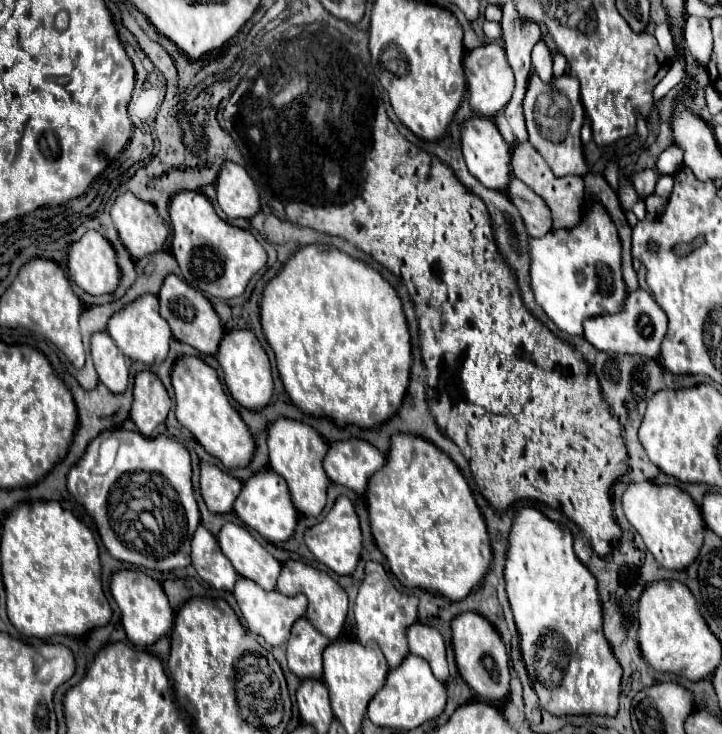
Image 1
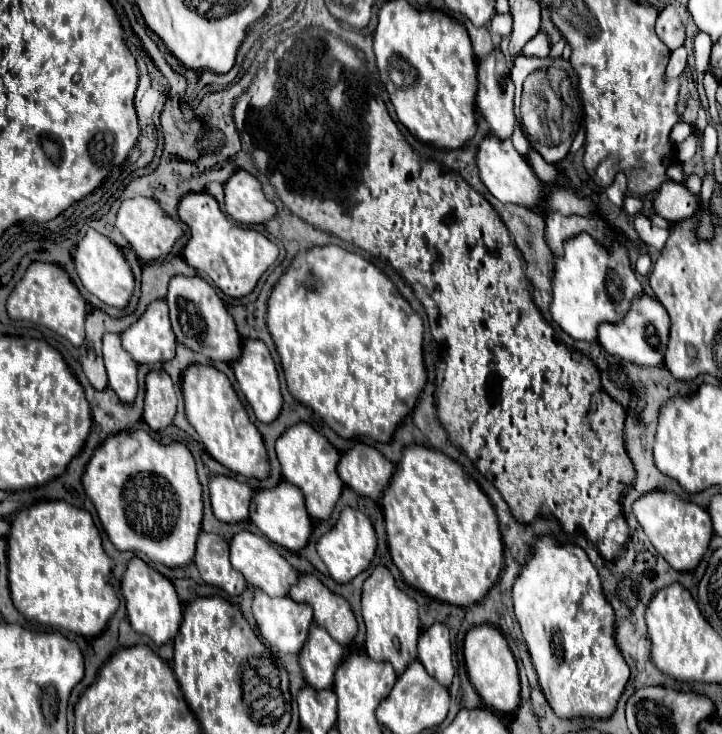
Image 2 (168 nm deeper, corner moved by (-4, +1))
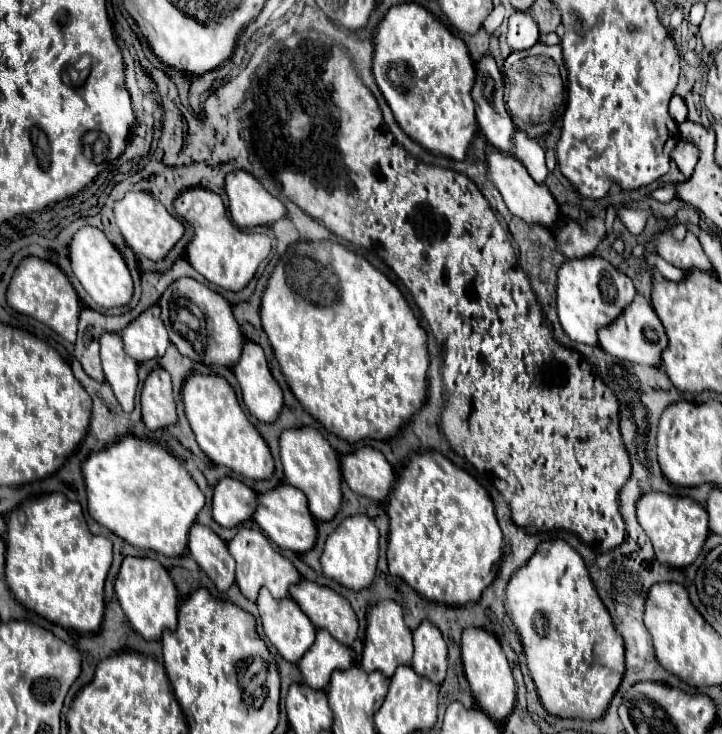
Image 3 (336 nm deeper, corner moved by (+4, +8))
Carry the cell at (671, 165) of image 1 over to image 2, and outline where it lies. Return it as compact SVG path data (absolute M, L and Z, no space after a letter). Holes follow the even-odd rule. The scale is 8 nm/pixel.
M677 123L673 127L673 131L671 131L671 143L673 143L673 147L679 145L683 139L687 139L691 135L691 131L693 131L693 127L689 123Z

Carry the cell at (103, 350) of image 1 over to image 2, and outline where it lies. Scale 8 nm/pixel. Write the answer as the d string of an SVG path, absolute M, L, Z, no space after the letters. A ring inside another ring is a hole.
M115 333L103 337L103 359L107 369L109 387L125 403L133 403L137 395L137 363L121 347L121 339Z

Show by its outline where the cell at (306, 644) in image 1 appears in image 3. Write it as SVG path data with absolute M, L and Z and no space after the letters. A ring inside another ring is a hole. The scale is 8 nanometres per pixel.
M317 630L317 640L305 652L305 658L301 658L299 668L307 686L313 690L325 690L329 686L331 674L335 670L347 670L351 664L351 648L337 642L327 630Z

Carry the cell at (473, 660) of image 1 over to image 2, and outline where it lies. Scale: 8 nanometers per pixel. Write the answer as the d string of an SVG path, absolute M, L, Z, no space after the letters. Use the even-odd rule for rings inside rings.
M489 623L475 625L467 631L465 643L463 643L463 655L467 665L467 675L477 689L481 701L485 707L499 711L499 713L511 713L519 705L519 677L517 677L517 661L501 635L501 631Z

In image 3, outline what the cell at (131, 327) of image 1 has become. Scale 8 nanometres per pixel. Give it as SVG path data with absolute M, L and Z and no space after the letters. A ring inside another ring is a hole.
M159 306L145 310L133 324L129 324L121 332L121 338L125 342L125 352L139 364L163 356L167 346L171 344L161 320Z

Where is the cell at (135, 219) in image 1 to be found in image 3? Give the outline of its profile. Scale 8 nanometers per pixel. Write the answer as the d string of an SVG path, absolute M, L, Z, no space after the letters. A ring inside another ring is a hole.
M127 192L119 202L115 202L115 220L127 242L127 246L137 254L145 256L153 262L163 260L169 250L181 240L185 234L185 226L179 218L171 216L167 208L155 200L149 192Z

